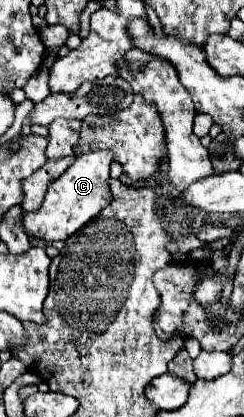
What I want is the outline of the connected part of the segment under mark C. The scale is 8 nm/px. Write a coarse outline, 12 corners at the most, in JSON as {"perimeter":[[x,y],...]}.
{"perimeter":[[111,151],[75,155],[27,235],[65,241],[113,201]]}

